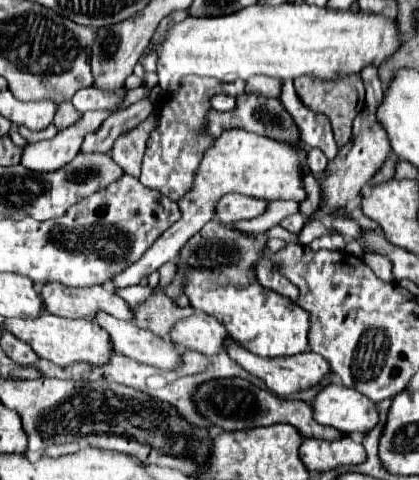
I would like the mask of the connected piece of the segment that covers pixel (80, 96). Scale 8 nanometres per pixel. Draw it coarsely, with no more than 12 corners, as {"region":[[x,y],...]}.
{"region":[[126,88],[81,89],[73,96],[79,112],[115,110]]}

